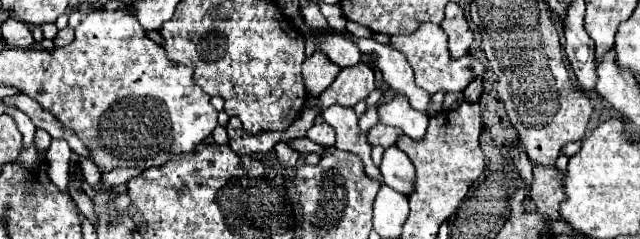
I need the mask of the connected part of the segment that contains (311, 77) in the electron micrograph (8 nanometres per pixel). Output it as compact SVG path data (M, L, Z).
M320 50L314 52L314 56L306 58L302 64L302 76L304 76L308 96L312 96L312 98L320 96L322 90L326 90L326 86L330 86L330 82L334 82L338 72L340 72L338 64L330 62L330 58L326 58Z

